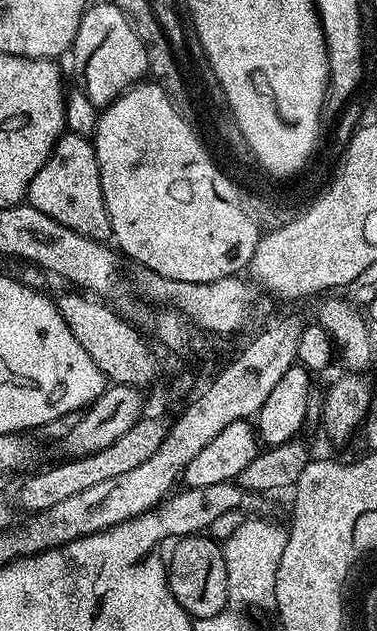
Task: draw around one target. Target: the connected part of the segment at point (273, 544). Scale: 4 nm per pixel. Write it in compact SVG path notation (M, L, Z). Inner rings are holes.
M249 517L234 536L223 539L222 549L226 560L228 577L228 600L238 609L247 606L264 606L273 601L274 580L278 576L278 563L282 560L282 551L286 549L288 531L283 525L275 526L264 518Z

